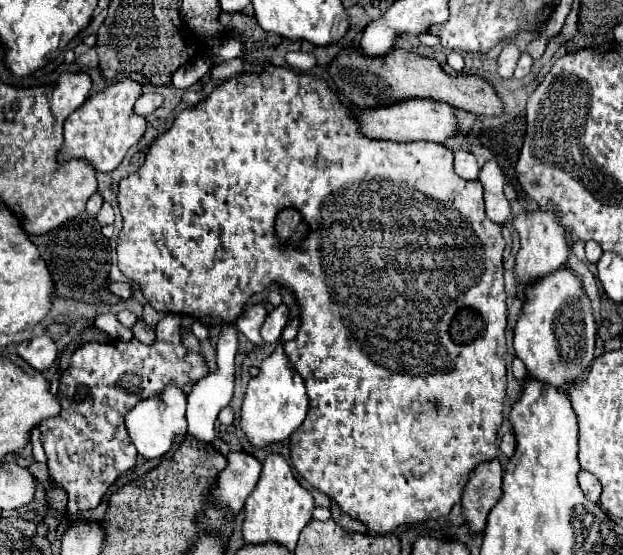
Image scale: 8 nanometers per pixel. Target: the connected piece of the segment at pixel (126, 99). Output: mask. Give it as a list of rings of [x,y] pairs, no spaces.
[[[123,80],[87,98],[87,102],[81,108],[77,108],[65,122],[67,144],[63,144],[59,152],[59,162],[63,164],[67,160],[81,158],[87,160],[97,172],[115,170],[125,158],[127,150],[135,146],[145,134],[147,120],[133,112],[133,104],[139,96],[141,96],[141,84],[133,80]]]

